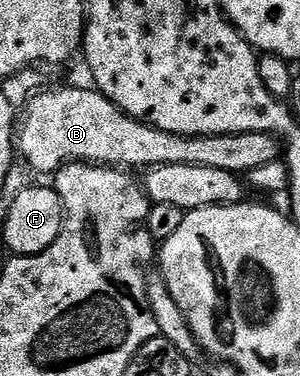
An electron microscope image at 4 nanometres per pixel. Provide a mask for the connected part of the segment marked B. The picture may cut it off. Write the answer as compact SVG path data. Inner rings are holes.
M93 87L87 89L54 89L51 93L39 92L31 96L24 106L24 112L16 125L16 153L23 157L35 174L53 175L72 161L84 161L96 165L121 167L127 171L145 171L156 165L191 165L192 167L213 167L220 171L232 171L239 175L249 175L256 167L279 160L284 153L284 145L272 133L244 131L224 135L204 135L203 137L181 137L168 131L160 131L154 125L145 125L122 113L115 105Z

